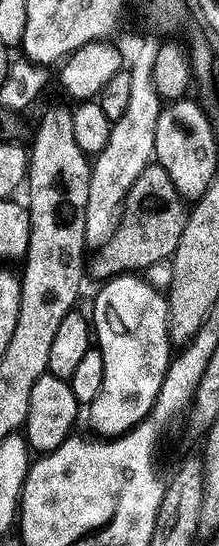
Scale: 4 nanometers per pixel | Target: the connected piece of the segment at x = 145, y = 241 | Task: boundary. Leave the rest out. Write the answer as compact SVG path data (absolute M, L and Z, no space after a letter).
M152 163L130 189L115 232L90 260L89 273L99 283L117 276L145 273L151 267L174 258L184 236L189 209L163 166Z

